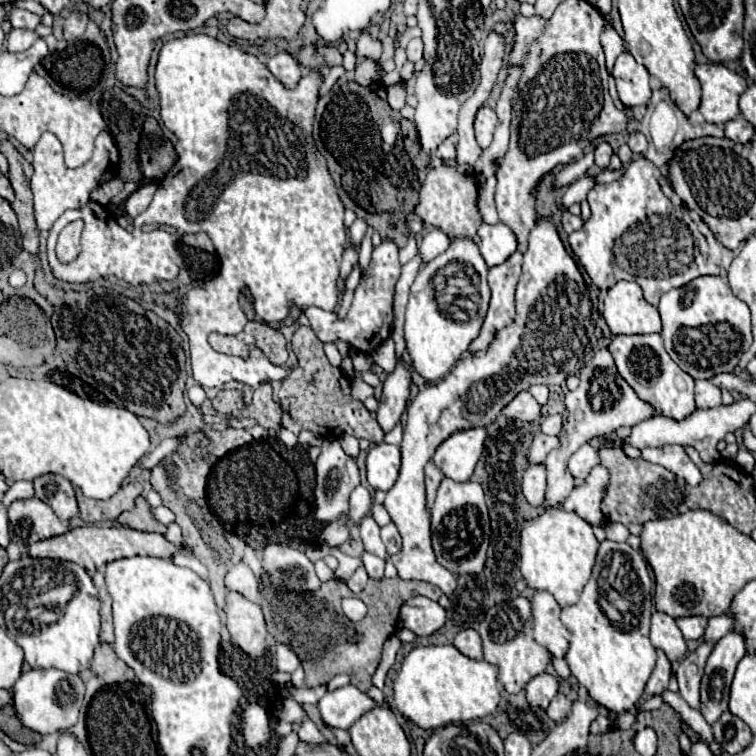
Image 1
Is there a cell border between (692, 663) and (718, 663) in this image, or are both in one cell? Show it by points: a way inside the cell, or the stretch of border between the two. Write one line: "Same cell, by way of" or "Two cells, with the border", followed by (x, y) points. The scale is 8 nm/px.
Two cells, with the border (700, 710), (700, 683), (704, 674), (704, 669), (707, 660), (709, 659), (711, 652), (713, 651), (714, 644)

